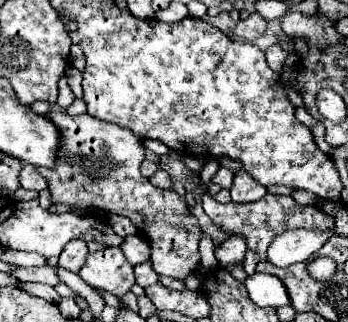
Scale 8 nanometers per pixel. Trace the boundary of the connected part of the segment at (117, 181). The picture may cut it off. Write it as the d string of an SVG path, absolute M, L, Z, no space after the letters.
M49 112L47 118L61 130L61 148L55 170L39 168L49 182L53 204L69 204L83 210L101 208L111 214L127 216L137 232L149 240L151 264L157 274L173 280L191 276L201 262L199 242L203 230L175 190L155 188L149 178L139 172L139 164L145 158L141 138L127 128L99 122L89 114L69 116L65 112Z

